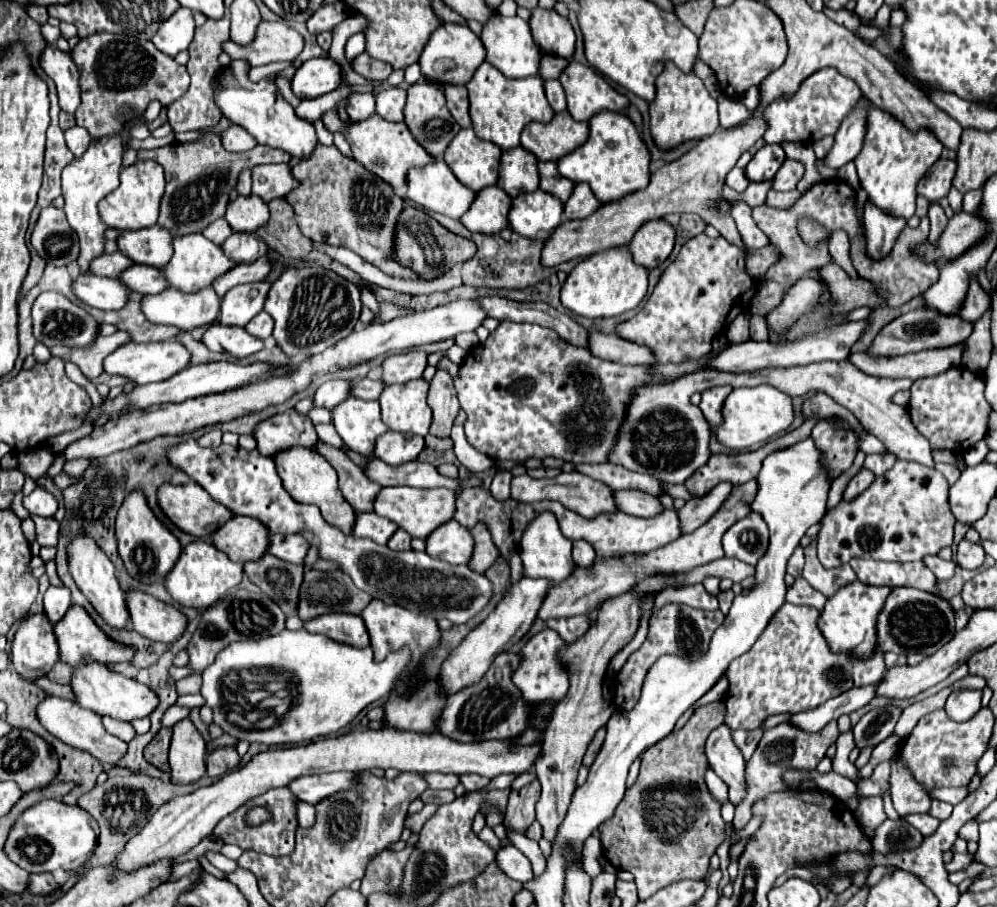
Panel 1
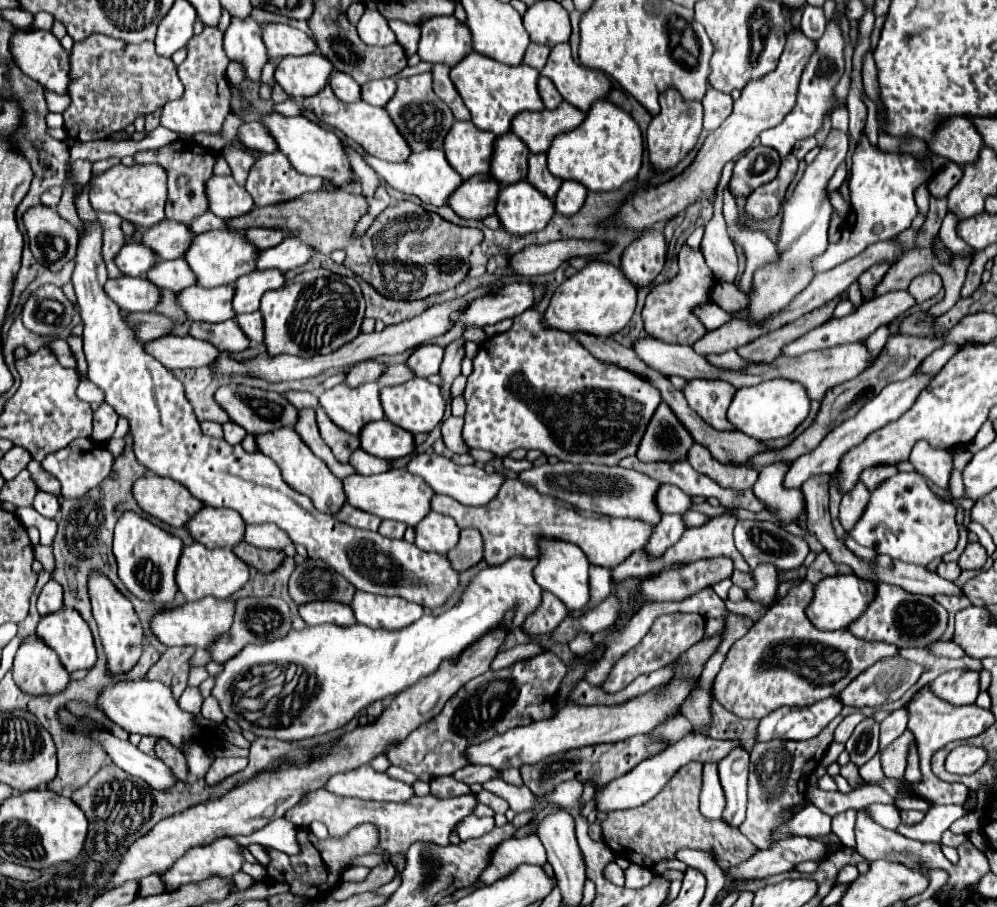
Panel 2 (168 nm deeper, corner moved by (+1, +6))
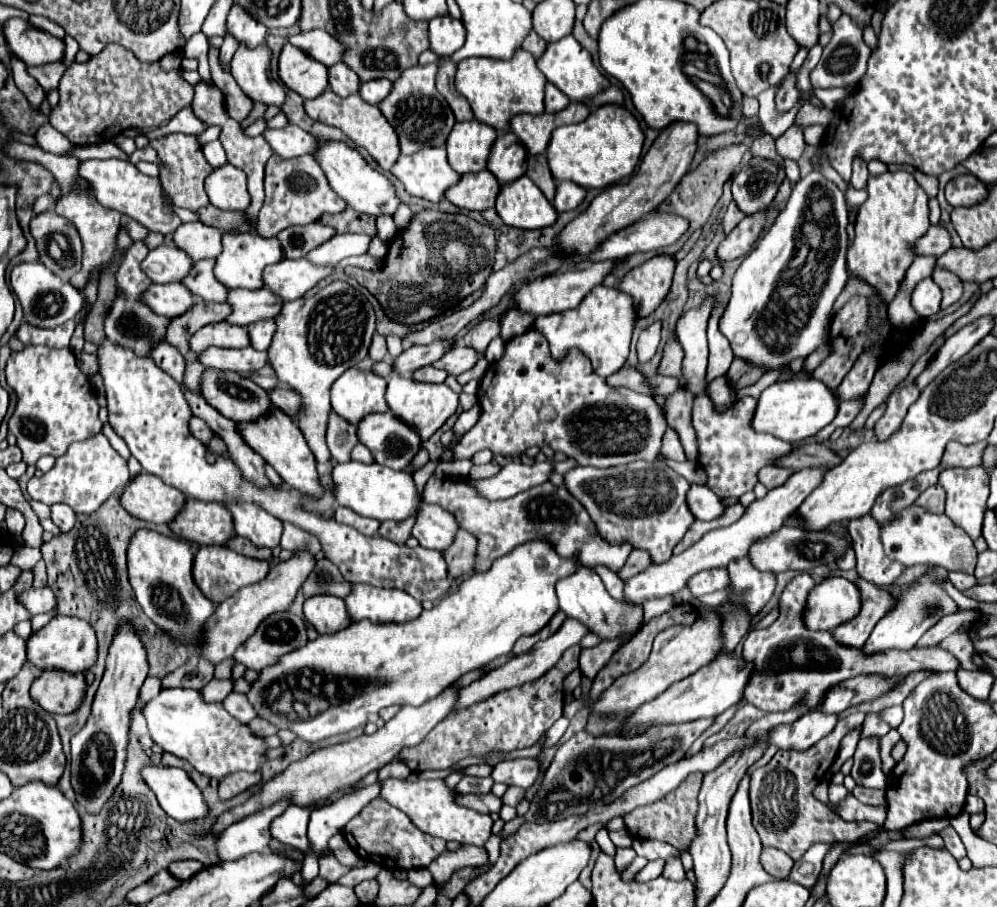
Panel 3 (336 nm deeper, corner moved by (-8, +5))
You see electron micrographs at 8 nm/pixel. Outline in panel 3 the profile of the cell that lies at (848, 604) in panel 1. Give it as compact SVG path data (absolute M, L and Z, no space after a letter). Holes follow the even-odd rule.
M827 577L811 589L803 623L813 631L831 631L859 613L859 589L843 577Z

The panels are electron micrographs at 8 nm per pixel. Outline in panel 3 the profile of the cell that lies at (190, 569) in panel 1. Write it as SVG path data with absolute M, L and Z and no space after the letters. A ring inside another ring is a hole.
M203 545L203 547L199 547L199 551L195 555L193 577L195 577L195 583L199 585L199 589L213 603L221 603L221 601L229 599L241 587L265 579L265 575L269 573L269 565L271 565L269 561L251 559L251 557L239 555L239 553L235 553L235 551L227 549L227 547L221 547L221 545Z

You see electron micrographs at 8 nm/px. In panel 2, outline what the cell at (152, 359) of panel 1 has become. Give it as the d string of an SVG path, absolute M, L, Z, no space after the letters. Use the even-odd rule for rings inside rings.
M166 334L162 338L146 342L144 350L150 352L168 370L208 366L212 362L212 358L218 358L218 354L220 354L210 342L198 340L192 336L182 338L176 334Z

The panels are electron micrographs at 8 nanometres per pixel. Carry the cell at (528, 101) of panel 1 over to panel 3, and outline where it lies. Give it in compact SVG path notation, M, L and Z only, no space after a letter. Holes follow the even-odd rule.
M517 49L513 59L487 59L487 57L469 57L457 63L455 73L455 89L469 101L475 119L495 127L497 131L507 133L507 123L511 115L517 113L543 113L543 87L545 79L539 75L535 67L535 57L525 51Z

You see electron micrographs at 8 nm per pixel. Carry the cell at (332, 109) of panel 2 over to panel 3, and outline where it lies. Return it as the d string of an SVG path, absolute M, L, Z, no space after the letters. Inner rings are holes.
M323 91L319 97L307 99L303 107L311 119L331 127L339 127L357 147L363 147L379 163L379 167L391 167L399 157L399 139L393 127L383 119L378 106L365 103L363 99L359 99L359 95L339 97L333 91Z

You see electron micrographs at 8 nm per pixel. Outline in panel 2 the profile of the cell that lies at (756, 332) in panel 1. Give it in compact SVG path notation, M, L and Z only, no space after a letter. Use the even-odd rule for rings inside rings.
M718 282L712 288L712 302L722 306L724 310L744 310L748 304L748 296L736 288L736 284Z

